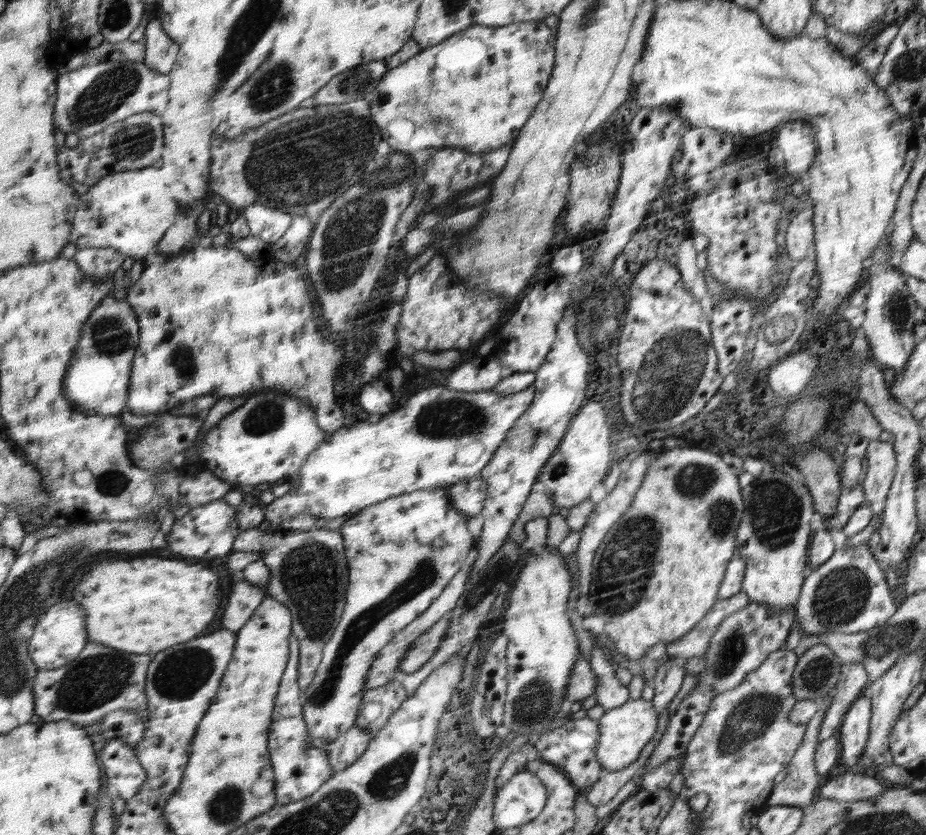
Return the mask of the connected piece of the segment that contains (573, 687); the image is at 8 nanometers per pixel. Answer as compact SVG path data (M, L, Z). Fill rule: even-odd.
M577 656L572 675L570 675L570 681L568 681L564 693L564 700L568 700L572 704L583 701L583 699L595 693L598 682L594 680L596 676L594 676L594 672L590 667L590 663L583 656Z

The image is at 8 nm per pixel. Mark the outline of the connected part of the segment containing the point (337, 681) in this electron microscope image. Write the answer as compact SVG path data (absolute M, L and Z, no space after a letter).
M442 484L428 490L415 491L416 494L406 493L402 498L389 498L362 509L337 530L344 539L349 566L349 589L345 596L344 612L334 629L332 640L324 648L325 656L321 665L312 682L301 689L299 694L307 734L312 740L322 738L328 745L355 726L363 702L362 696L367 693L365 680L378 652L437 601L446 584L471 559L472 536L466 528L468 520L462 520L463 512L453 508L449 500L451 486L452 484Z

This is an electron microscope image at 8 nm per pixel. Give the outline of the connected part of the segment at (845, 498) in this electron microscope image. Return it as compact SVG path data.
M859 482L844 483L838 499L837 509L830 521L826 521L825 528L831 533L844 529L851 512L865 502L865 492Z

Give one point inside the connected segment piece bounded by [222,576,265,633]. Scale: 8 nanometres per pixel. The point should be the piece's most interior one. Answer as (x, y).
(245, 599)

